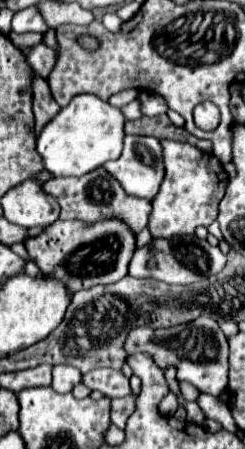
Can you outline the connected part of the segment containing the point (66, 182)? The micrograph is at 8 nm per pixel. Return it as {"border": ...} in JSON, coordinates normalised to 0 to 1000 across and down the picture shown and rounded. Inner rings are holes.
{"border":[[[416,372],[351,385],[351,394],[245,394],[245,399],[204,399],[171,412],[180,430],[204,430],[229,439],[229,448],[253,461],[245,488],[318,488],[343,497],[392,497],[424,488],[482,483],[522,497],[522,506],[547,519],[571,519],[604,501],[612,483],[612,448],[580,448],[571,439],[531,439],[490,408]]]}

